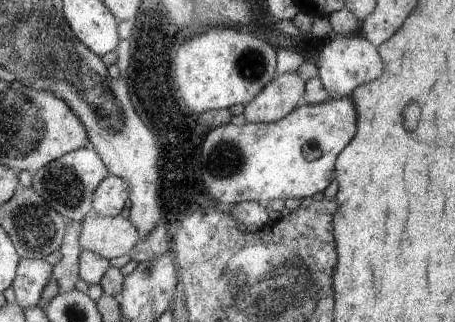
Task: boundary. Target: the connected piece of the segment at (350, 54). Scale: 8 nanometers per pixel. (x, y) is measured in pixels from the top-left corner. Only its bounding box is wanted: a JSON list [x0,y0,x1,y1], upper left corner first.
[317,34,383,99]

